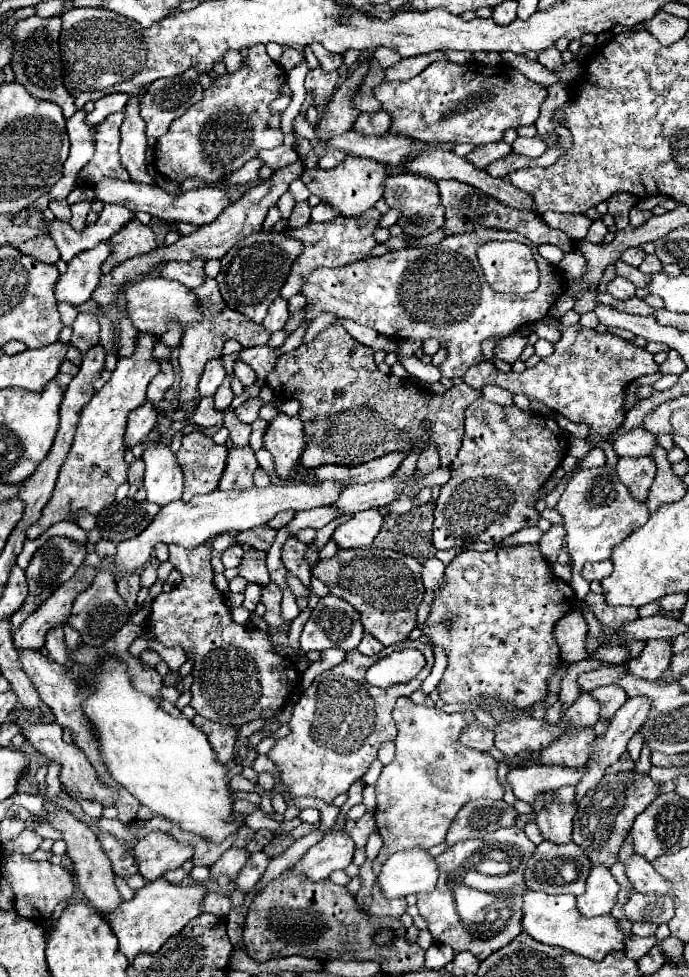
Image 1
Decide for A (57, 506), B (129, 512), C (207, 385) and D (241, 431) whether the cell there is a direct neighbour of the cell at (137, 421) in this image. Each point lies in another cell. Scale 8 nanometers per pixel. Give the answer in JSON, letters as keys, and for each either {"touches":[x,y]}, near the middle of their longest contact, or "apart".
{"A":{"touches":[127,420]},"B":"apart","C":"apart","D":"apart"}

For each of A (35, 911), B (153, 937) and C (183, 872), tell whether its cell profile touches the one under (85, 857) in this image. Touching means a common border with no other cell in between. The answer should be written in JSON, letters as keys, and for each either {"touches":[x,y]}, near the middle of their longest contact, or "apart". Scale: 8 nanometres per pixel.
{"A":{"touches":[74,878]},"B":{"touches":[117,909]},"C":"apart"}

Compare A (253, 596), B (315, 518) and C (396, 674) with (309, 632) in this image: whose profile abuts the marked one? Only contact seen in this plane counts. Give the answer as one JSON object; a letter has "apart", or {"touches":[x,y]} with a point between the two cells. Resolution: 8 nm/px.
{"A":"apart","B":"apart","C":"apart"}

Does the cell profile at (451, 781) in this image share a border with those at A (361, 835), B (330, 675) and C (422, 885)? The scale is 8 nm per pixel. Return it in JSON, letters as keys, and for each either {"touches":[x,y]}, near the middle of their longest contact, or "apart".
{"A":{"touches":[375,821]},"B":{"touches":[393,718]},"C":{"touches":[405,849]}}

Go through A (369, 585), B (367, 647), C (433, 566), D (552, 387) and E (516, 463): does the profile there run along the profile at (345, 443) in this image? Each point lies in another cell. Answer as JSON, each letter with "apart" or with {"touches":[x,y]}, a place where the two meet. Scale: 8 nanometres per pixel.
{"A":"apart","B":"apart","C":"apart","D":{"touches":[471,386]},"E":{"touches":[464,429]}}

